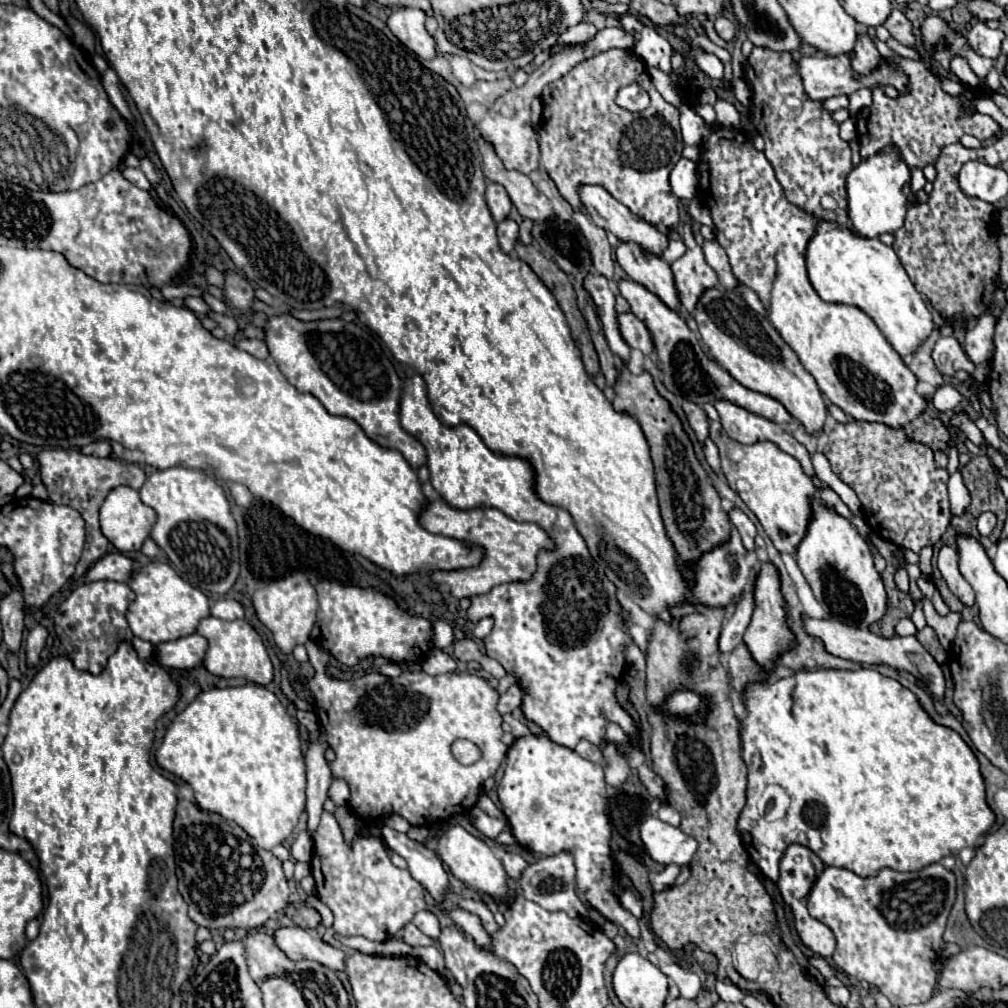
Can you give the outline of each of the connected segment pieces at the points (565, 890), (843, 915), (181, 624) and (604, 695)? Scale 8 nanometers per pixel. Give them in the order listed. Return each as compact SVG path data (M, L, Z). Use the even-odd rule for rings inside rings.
M570 851L542 857L540 861L528 865L518 881L508 879L508 887L510 887L508 901L516 897L516 887L522 887L524 897L528 897L530 901L536 901L538 905L542 905L548 911L566 911L570 917L588 919L588 909L576 891L576 865L574 865L574 857Z
M940 863L928 865L922 871L914 873L882 869L878 877L870 879L858 877L856 873L842 867L826 867L808 895L808 911L814 919L826 923L836 935L836 951L832 955L834 965L856 981L864 979L868 983L874 983L880 989L880 993L884 993L892 1001L892 1005L900 1007L912 1003L926 1003L932 997L938 981L934 965L942 949L942 933L946 929L946 919L950 915L954 899L956 877L950 869L942 867Z
M148 563L142 569L136 569L130 581L130 587L136 593L136 599L126 611L128 625L138 639L150 641L152 645L174 641L186 635L196 633L200 619L210 615L208 597L186 583L170 565L166 563Z
M420 375L404 381L404 395L400 403L400 421L402 427L416 437L428 455L428 469L430 469L430 483L440 493L440 497L452 505L454 509L476 509L476 507L494 507L506 513L514 521L530 521L542 527L548 537L554 541L554 549L542 549L536 559L536 571L528 581L512 581L494 587L490 593L470 597L470 607L466 617L472 623L478 623L482 617L494 617L494 629L488 637L484 637L486 655L496 659L506 673L514 675L518 687L522 689L522 711L524 717L540 725L546 735L564 745L574 749L580 739L588 739L594 745L600 745L606 737L606 725L616 723L624 729L626 735L636 733L636 721L620 707L614 691L618 681L628 669L626 663L626 647L632 645L632 637L624 631L622 623L626 621L622 607L616 599L616 587L606 577L604 569L594 563L588 553L588 547L580 533L576 531L572 517L562 507L554 507L542 503L534 491L534 471L526 459L520 457L504 457L492 453L480 435L468 427L446 427L438 421L432 413L432 407L426 397L426 385Z

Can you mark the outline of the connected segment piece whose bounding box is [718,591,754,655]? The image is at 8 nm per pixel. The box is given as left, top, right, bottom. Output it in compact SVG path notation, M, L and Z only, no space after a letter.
M748 591L736 603L734 613L726 621L726 625L722 625L720 639L718 639L718 649L722 655L732 653L732 649L736 649L742 643L742 635L750 623L750 617L752 617L752 609L754 609L754 597L752 597L752 591Z

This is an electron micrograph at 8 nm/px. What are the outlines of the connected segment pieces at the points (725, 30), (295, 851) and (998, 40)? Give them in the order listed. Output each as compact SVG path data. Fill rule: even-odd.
M724 15L716 17L714 29L716 29L716 33L718 33L724 41L734 41L734 37L736 37L736 21L734 21L734 19L728 19L728 17L724 17Z
M300 833L292 845L292 857L295 861L310 862L314 854L314 847L308 833Z
M978 21L968 33L968 41L972 41L972 47L976 49L976 53L980 53L982 57L988 57L988 59L996 59L1000 55L1004 39L1006 39L1004 31L990 29L982 21Z

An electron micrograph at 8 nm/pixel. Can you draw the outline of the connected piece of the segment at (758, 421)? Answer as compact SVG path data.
M716 401L714 407L718 409L720 413L720 421L722 421L722 427L726 429L726 433L740 441L740 443L756 443L756 441L772 441L776 443L780 449L784 449L786 453L794 455L804 473L806 475L814 475L814 469L812 469L812 461L810 461L810 455L808 451L804 449L804 445L800 445L790 433L782 431L782 427L762 415L756 415L756 413L750 413L748 409L732 403L732 401Z

